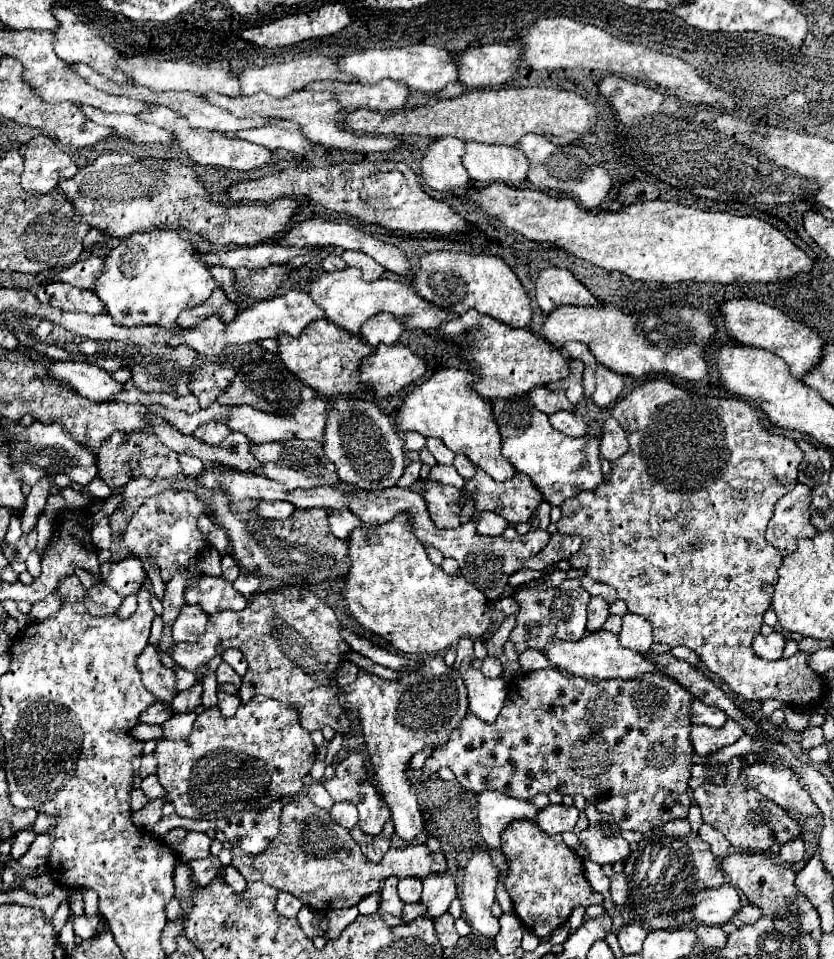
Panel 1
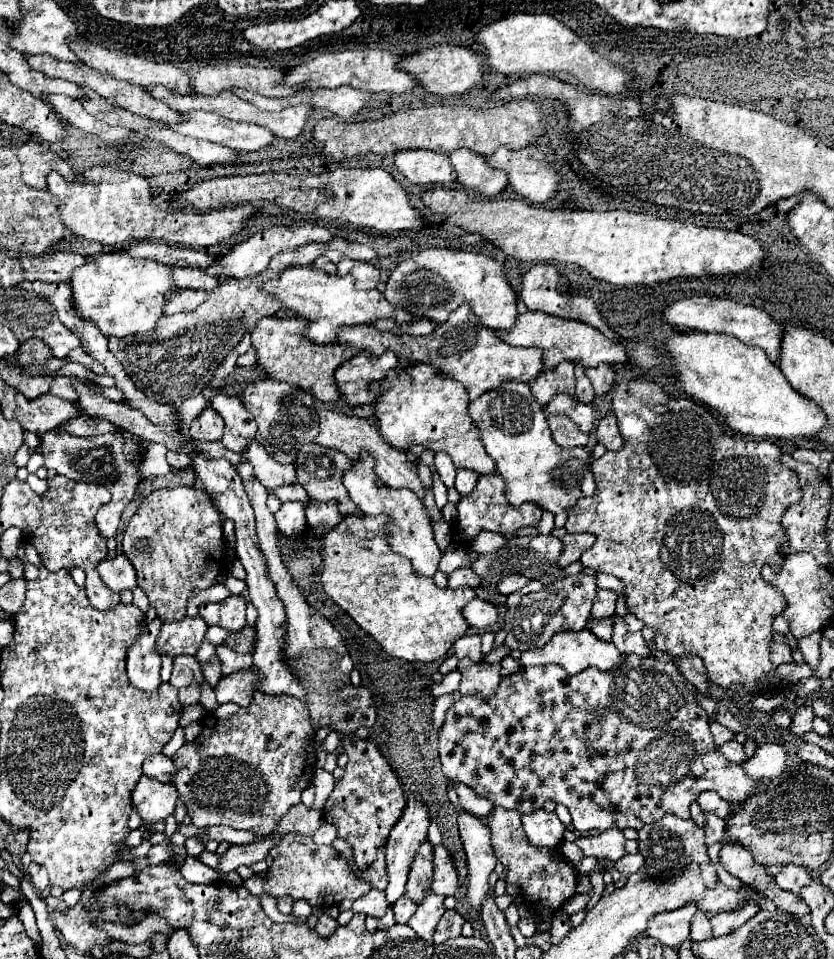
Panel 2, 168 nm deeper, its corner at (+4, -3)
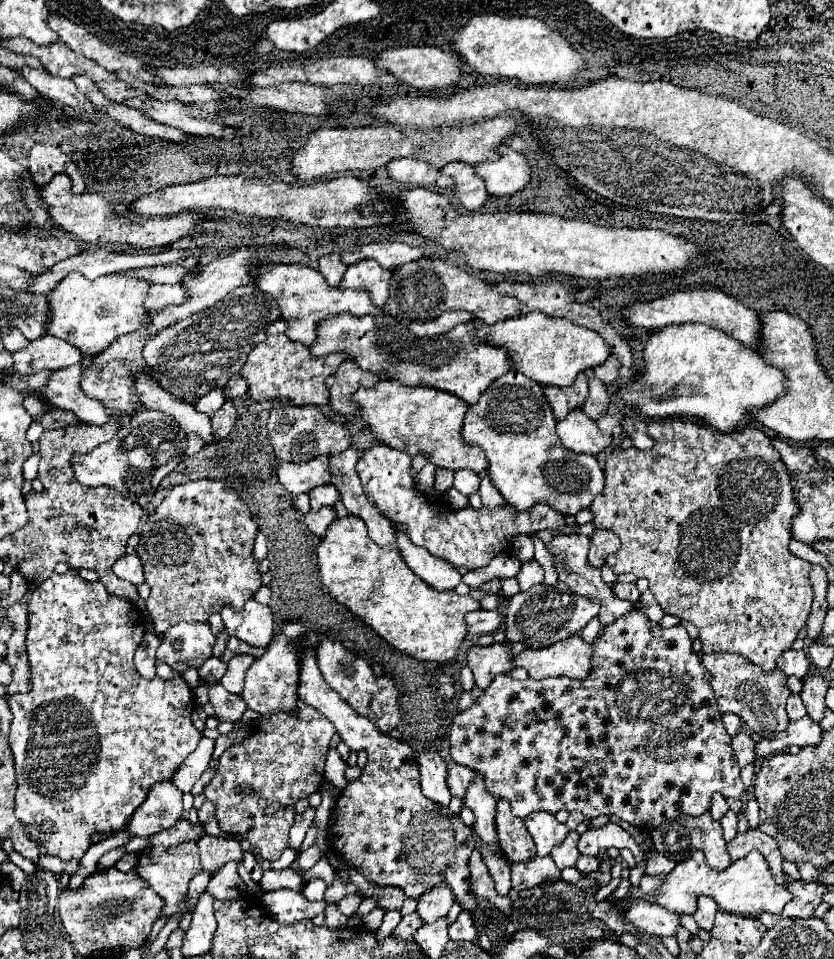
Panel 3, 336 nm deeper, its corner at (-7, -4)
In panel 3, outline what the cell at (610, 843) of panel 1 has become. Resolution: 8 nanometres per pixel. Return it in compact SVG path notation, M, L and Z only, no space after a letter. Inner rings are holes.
M607 822L605 826L597 826L597 828L589 828L581 838L579 838L579 852L587 854L587 856L597 856L597 852L601 848L629 848L635 854L635 860L641 862L643 854L641 848L635 844L635 840L615 822Z

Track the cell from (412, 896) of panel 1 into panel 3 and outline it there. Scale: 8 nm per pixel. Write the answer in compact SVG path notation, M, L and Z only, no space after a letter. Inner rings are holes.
M413 912L413 914L407 914L407 916L401 918L401 922L399 922L399 926L395 928L393 934L395 934L395 938L407 942L407 940L413 940L415 932L417 932L421 926L423 926L423 922L421 922L419 914Z

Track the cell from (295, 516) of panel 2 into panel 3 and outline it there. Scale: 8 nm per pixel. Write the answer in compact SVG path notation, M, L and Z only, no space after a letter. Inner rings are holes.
M321 508L317 512L309 512L305 516L305 524L313 534L317 534L321 538L321 536L325 536L325 532L327 532L329 524L335 520L335 516L337 516L335 508Z

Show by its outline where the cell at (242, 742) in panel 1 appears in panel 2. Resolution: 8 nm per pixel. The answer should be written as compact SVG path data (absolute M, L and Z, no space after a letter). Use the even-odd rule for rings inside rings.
M256 691L248 707L226 703L206 713L200 735L194 741L184 743L172 761L178 771L170 775L170 783L178 789L180 799L184 801L196 827L226 825L232 829L250 829L256 835L272 833L278 819L292 805L300 803L300 795L312 781L312 771L316 769L316 747L310 713L300 699L296 701L290 695L266 695Z

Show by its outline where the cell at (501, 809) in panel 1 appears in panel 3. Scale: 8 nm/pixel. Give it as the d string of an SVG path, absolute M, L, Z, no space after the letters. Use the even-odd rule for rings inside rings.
M451 764L447 772L447 788L451 790L453 796L465 796L465 790L469 786L469 780L475 776L475 772L467 766Z

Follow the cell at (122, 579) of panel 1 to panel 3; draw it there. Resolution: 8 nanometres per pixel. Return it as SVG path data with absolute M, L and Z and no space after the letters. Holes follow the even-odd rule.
M125 554L121 556L115 564L113 564L113 572L117 578L123 578L135 586L143 584L145 578L143 578L143 564L139 560L137 554Z

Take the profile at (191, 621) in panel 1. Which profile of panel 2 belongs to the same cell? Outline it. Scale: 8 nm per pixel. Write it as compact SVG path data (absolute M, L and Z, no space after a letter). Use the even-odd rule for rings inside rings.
M184 617L180 621L164 623L158 635L160 655L196 655L208 625L202 617Z

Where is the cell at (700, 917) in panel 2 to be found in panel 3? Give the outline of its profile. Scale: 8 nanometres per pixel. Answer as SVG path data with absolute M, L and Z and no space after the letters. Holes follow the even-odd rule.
M699 896L697 900L697 910L693 912L695 922L699 924L699 928L703 930L711 930L713 928L713 920L715 920L715 912L717 912L717 904L713 898L709 896Z

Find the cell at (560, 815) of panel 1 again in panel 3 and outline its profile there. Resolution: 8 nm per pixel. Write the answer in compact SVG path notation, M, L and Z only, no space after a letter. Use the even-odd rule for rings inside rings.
M535 812L535 814L527 816L525 828L529 830L529 834L535 840L537 856L549 856L551 848L561 844L565 840L565 836L569 834L567 826L557 822L555 816L549 812Z

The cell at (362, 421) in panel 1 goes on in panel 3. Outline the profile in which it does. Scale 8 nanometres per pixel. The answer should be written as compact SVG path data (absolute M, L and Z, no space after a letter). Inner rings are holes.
M395 526L395 536L397 536L399 548L401 548L401 554L403 554L403 560L407 562L407 566L419 578L423 578L433 590L439 590L439 592L453 590L461 582L461 574L455 566L447 564L441 558L431 556L425 548L411 544L411 540L407 540L407 536L403 532L399 532L397 526Z

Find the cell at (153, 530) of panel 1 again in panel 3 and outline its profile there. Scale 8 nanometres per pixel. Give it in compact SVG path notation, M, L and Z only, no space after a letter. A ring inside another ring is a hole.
M191 480L171 488L171 500L167 498L157 506L141 530L137 554L145 566L145 582L151 588L147 598L147 610L153 618L157 636L165 634L179 622L207 622L211 614L221 612L223 606L243 608L253 594L263 586L259 560L253 556L253 542L257 536L257 520L251 514L247 502L235 492L229 480Z

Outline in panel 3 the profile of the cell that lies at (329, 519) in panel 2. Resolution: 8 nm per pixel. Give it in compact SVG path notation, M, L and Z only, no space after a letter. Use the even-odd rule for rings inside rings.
M333 484L315 486L309 492L309 498L311 498L311 510L319 510L321 506L333 506L337 502L337 488Z

